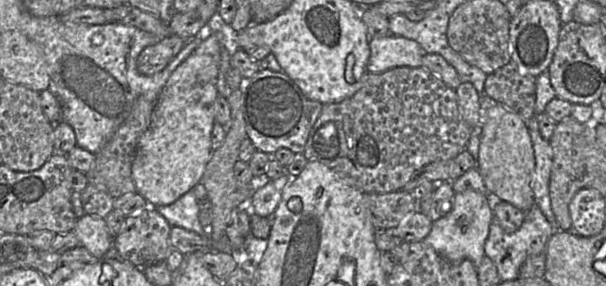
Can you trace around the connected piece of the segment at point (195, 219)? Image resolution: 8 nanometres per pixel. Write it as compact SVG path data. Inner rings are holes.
M192 189L172 204L155 208L168 221L171 227L177 226L202 236L208 236L208 230L205 230L200 224L199 213L201 210Z

